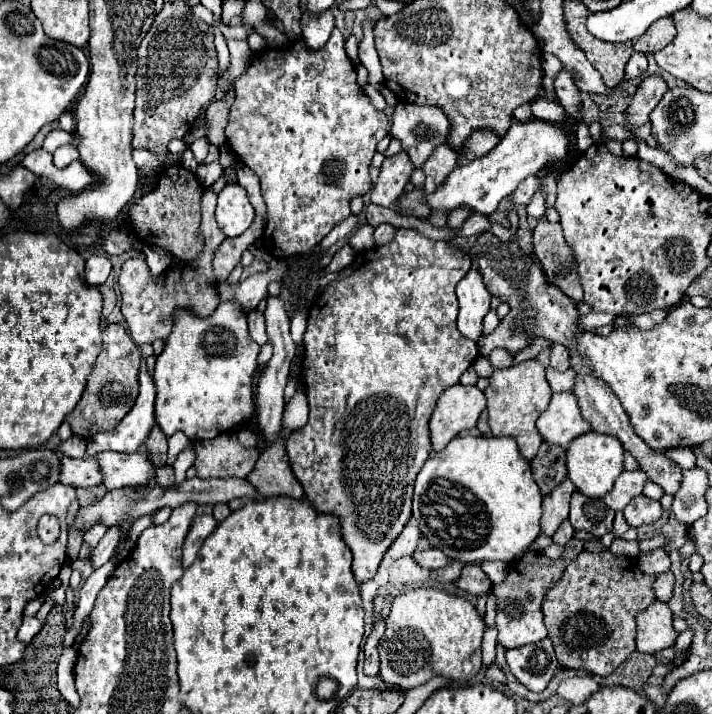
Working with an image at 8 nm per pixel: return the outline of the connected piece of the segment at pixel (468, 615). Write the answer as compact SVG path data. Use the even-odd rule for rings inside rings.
M412 588L394 598L384 622L386 630L378 642L378 654L380 678L386 684L410 690L434 676L465 683L482 668L480 644L486 624L480 612L462 596L438 588Z

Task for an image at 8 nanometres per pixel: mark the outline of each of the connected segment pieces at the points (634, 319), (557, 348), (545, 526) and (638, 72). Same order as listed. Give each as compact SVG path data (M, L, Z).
M654 310L654 312L644 312L644 314L628 314L626 318L638 328L650 328L650 326L654 326L654 322L660 322L662 316L666 316L666 310Z
M554 344L552 346L552 356L550 356L550 366L564 372L570 368L570 362L568 362L568 350L562 346L562 344Z
M564 478L560 486L556 486L548 496L544 496L544 514L542 514L542 534L552 536L562 520L568 518L570 512L570 496L574 492L574 484L570 478Z
M634 54L630 58L630 62L626 64L626 76L624 76L624 80L634 80L634 78L642 76L646 72L646 68L648 68L646 56L644 54Z

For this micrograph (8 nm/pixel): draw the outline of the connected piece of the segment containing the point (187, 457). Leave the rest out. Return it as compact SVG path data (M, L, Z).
M190 442L188 448L182 454L178 454L178 458L176 458L176 482L180 482L182 478L186 478L186 470L194 464L194 458L196 458L194 444Z

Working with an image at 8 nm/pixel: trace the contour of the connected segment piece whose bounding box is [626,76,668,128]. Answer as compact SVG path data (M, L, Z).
M648 76L638 92L632 98L630 108L626 110L628 120L630 120L630 128L638 128L642 124L646 124L648 114L656 108L656 104L660 102L660 98L664 96L664 92L668 90L668 86L664 84L664 80L660 76Z

